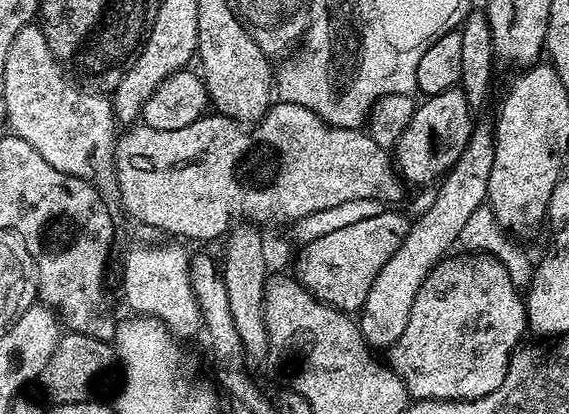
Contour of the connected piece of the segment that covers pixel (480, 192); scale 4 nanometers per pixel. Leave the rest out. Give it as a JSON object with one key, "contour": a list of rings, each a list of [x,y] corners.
{"contour":[[[478,121],[473,127],[467,148],[463,148],[463,156],[459,156],[448,174],[440,179],[433,203],[418,216],[417,222],[415,218],[407,236],[401,241],[391,260],[387,260],[387,264],[379,268],[379,276],[375,276],[367,292],[367,300],[359,311],[359,325],[363,340],[374,351],[388,351],[389,347],[397,343],[399,336],[403,336],[403,328],[407,328],[411,304],[415,304],[419,288],[437,263],[452,251],[449,249],[458,245],[463,224],[467,224],[467,220],[471,220],[475,212],[486,205],[491,164],[494,160],[495,148],[490,123],[488,126],[487,123]]]}

